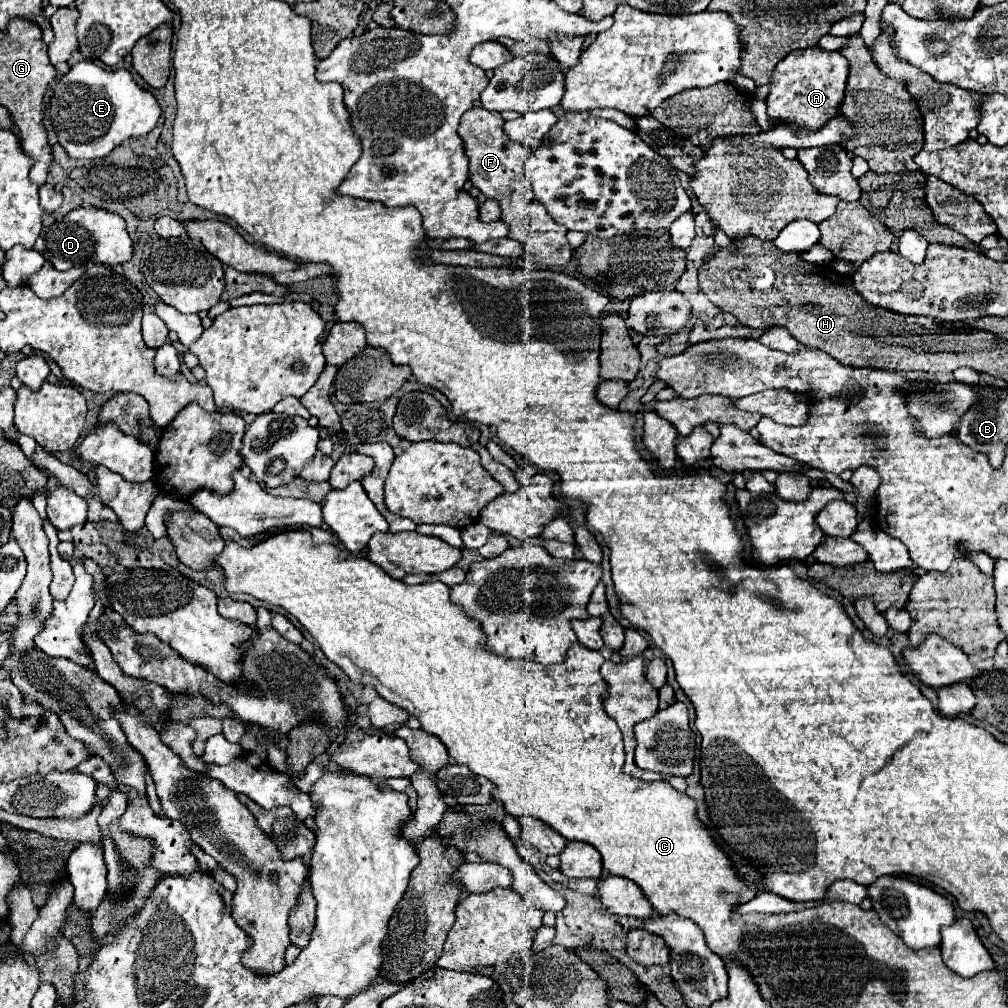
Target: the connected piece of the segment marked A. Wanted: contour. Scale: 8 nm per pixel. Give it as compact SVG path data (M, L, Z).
M817 46L791 52L771 74L767 96L767 114L771 124L793 124L793 128L807 128L811 132L823 128L823 124L839 112L839 104L845 96L847 72L847 60L839 56L839 52L827 52Z

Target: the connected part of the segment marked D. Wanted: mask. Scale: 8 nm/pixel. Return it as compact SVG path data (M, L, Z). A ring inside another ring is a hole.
M75 208L61 220L45 224L33 248L41 252L43 258L49 260L57 270L87 266L87 262L113 268L133 258L133 240L125 230L125 220L113 212L99 208Z

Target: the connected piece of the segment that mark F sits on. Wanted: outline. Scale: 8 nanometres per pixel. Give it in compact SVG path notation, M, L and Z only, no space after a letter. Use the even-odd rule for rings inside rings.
M471 108L461 118L459 136L463 140L465 154L469 158L469 180L475 188L481 190L489 200L497 200L501 206L501 220L509 226L509 238L519 240L525 248L525 260L543 266L563 266L571 260L573 250L565 238L567 228L559 226L543 208L543 204L535 198L531 190L531 182L525 182L527 176L521 172L523 164L529 156L529 150L513 142L503 132L503 118L497 112L489 112L485 108Z

